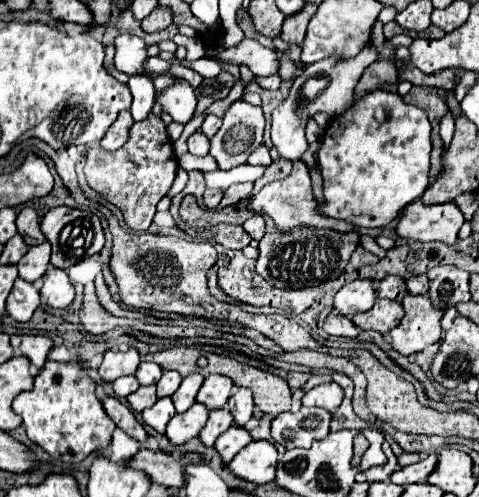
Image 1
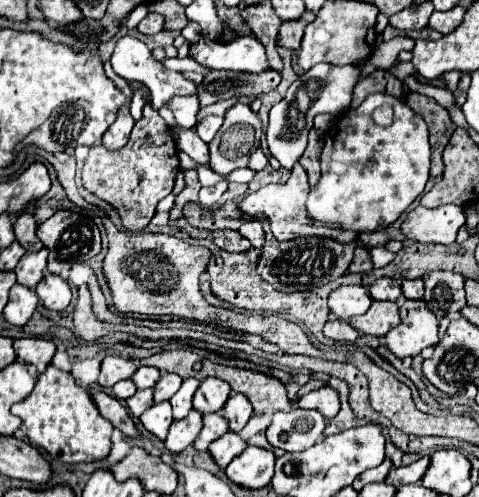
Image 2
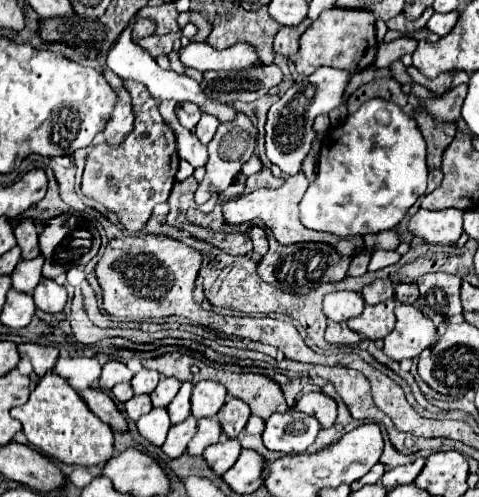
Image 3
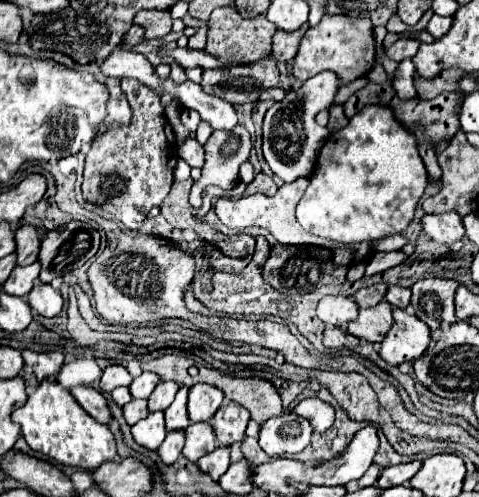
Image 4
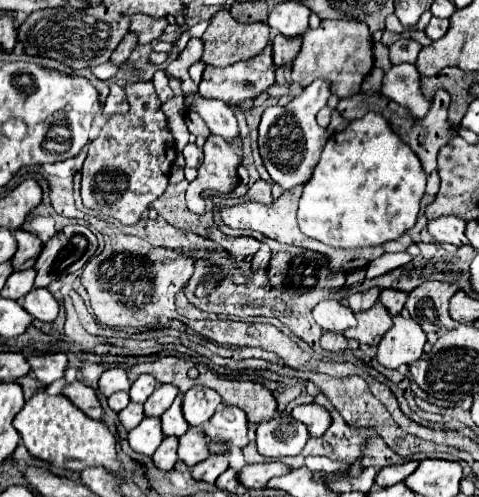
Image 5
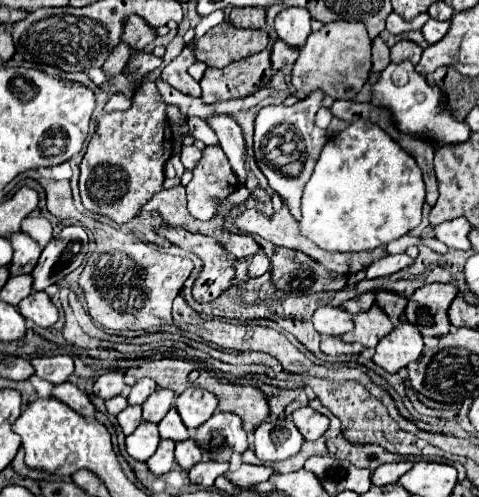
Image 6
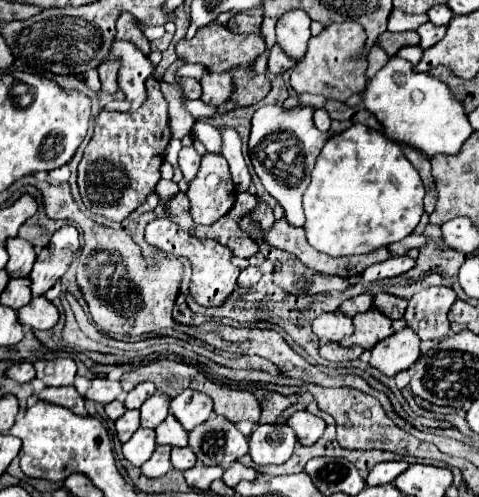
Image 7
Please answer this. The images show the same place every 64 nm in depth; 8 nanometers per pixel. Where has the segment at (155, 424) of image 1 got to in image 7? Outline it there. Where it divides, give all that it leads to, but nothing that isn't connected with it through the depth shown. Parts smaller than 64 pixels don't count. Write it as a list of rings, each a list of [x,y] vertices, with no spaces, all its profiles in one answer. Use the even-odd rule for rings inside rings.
[[[138,428],[134,436],[122,446],[122,454],[132,466],[140,468],[152,456],[152,452],[156,450],[156,442],[152,440],[152,436],[154,436],[154,430]]]

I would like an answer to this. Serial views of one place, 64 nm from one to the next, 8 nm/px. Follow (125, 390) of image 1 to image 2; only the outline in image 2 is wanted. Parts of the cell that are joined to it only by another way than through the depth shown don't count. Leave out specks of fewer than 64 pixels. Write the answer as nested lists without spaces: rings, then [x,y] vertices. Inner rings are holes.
[[[122,380],[122,382],[118,382],[118,384],[114,384],[114,396],[118,398],[118,400],[128,400],[130,396],[134,396],[134,392],[136,392],[136,386],[134,386],[134,382],[132,380]]]

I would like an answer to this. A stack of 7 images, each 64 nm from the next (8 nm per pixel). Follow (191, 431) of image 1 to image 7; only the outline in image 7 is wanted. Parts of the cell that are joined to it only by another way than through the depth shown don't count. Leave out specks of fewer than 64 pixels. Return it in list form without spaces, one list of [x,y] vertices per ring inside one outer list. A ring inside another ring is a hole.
[[[158,446],[158,448],[154,450],[152,458],[140,468],[142,474],[148,476],[148,478],[160,478],[160,476],[164,476],[168,470],[172,470],[172,466],[170,466],[170,450],[172,450],[172,448],[160,448],[160,446]]]

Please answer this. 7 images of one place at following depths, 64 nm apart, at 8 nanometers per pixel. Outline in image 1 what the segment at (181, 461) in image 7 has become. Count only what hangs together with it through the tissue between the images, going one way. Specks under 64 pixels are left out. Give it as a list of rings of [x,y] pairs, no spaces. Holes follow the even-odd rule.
[[[222,408],[222,410],[212,410],[212,412],[208,414],[208,422],[206,422],[206,426],[202,428],[202,432],[198,434],[198,438],[200,438],[200,442],[202,442],[204,446],[212,446],[214,440],[216,440],[222,432],[226,432],[230,426],[232,426],[232,416],[228,416],[228,410],[226,410],[226,408]]]

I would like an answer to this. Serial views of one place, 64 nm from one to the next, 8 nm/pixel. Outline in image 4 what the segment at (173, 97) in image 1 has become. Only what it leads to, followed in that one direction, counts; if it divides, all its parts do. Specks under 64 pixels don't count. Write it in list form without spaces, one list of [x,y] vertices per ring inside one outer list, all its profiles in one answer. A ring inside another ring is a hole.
[[[184,108],[184,110],[182,110],[182,124],[194,134],[196,128],[198,128],[198,124],[200,124],[200,116],[196,116],[196,112]]]

